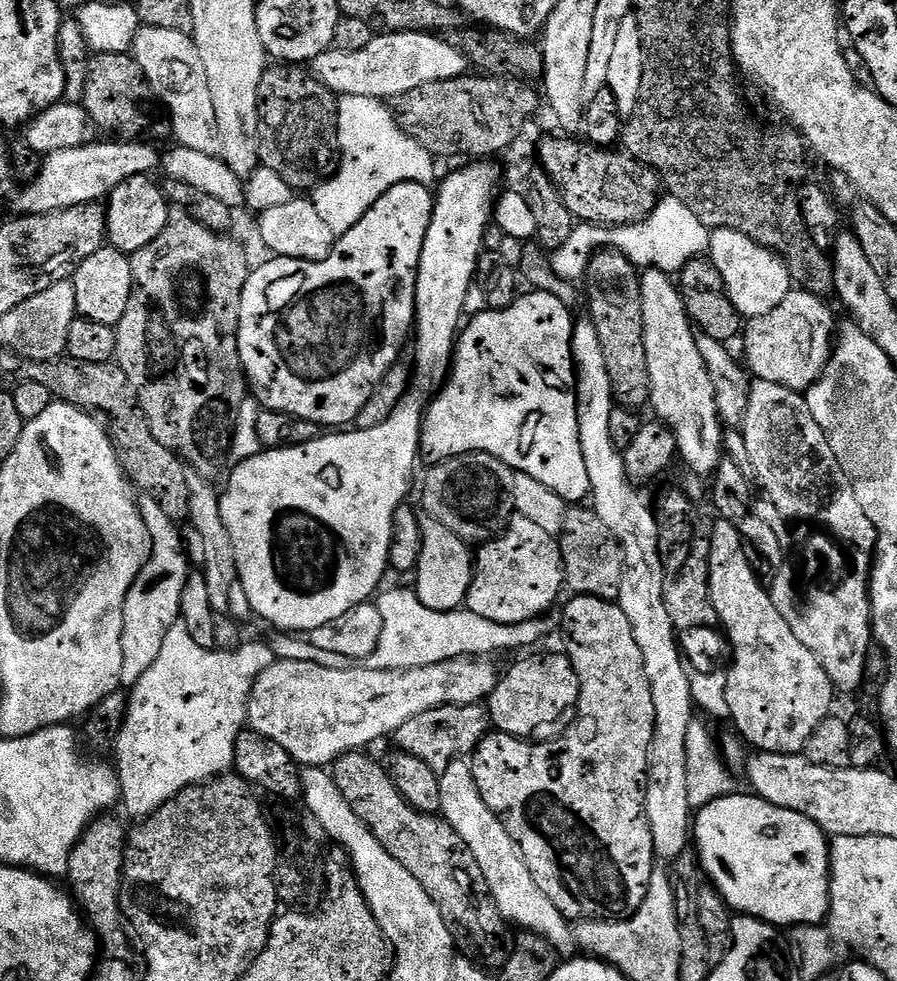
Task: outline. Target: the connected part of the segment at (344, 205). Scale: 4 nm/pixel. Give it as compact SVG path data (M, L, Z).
M341 96L336 105L338 110L338 138L340 139L340 169L319 184L311 193L312 205L318 210L318 215L329 224L330 230L334 230L336 237L346 234L346 230L353 228L359 220L394 186L402 182L414 182L415 184L435 185L438 180L436 176L436 164L431 152L426 151L421 144L410 134L404 132L404 127L396 118L396 113L385 101L375 100L369 96Z

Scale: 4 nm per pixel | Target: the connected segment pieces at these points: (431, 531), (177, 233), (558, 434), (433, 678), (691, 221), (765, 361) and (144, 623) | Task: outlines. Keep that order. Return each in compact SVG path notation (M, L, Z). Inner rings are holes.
M421 515L420 525L422 526L422 554L418 558L416 567L418 582L414 589L415 594L423 604L430 606L430 610L457 611L468 599L474 563L473 553L465 541L459 540L453 532L446 530L446 526L442 526L442 522L438 522L433 516Z
M169 207L166 230L150 246L131 253L130 306L115 325L115 363L130 378L154 438L176 453L191 471L209 478L216 478L229 463L228 451L238 414L242 402L250 396L238 350L240 303L250 263L243 246L230 237L207 229L183 207Z
M535 290L525 293L509 308L480 312L463 325L452 354L448 379L435 393L420 425L420 456L434 465L462 454L489 452L506 462L513 472L530 474L530 478L542 482L542 486L550 486L554 494L576 506L589 499L592 487L578 438L576 363L572 361L574 316L554 294Z
M458 656L453 660L443 660L432 666L422 666L421 668L411 668L410 670L370 670L363 666L354 666L350 670L329 670L327 666L318 666L314 662L277 660L261 676L258 676L254 682L252 693L248 699L246 724L251 731L278 742L278 746L282 746L282 750L289 752L296 759L297 764L310 768L324 768L325 766L335 764L336 759L346 752L364 750L369 747L367 744L372 744L375 740L382 739L383 736L391 737L398 730L398 726L402 726L402 722L414 718L414 714L422 714L422 710L430 710L431 708L446 706L447 704L478 704L487 701L488 695L494 690L498 679L498 671L496 672L495 666L491 664L492 662L491 659L479 656Z
M665 195L656 208L639 224L626 224L615 229L611 247L624 252L637 266L651 266L669 274L679 273L688 261L703 257L708 251L710 230L677 198Z
M793 290L770 314L751 317L742 332L742 360L749 373L757 380L807 393L828 365L838 332L838 319L828 309L828 302L812 292Z
M141 495L138 503L148 531L150 555L141 568L138 578L130 586L128 597L124 603L124 625L122 626L122 674L121 685L131 686L154 666L158 653L162 650L162 641L170 626L177 624L180 618L182 590L186 586L186 578L190 571L188 556L180 552L180 532L177 521L162 514L162 506L154 502L154 498Z

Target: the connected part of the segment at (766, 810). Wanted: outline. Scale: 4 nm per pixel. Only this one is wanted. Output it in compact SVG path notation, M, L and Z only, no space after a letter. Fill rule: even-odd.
M731 794L720 797L710 802L704 808L699 809L694 816L694 849L699 856L699 863L703 875L722 894L722 898L729 908L737 913L747 916L756 916L768 924L785 926L784 924L820 924L823 925L828 918L828 907L830 906L830 840L819 826L806 814L798 814L794 810L786 810L782 806L774 806L766 802L761 796L747 794L738 796Z

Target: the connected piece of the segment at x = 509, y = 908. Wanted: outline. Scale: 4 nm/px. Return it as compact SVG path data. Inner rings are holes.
M464 758L450 762L450 766L446 766L446 770L440 773L440 789L440 812L448 824L458 830L462 842L466 842L478 866L482 866L482 878L486 878L486 886L490 886L490 894L498 906L500 917L509 925L517 924L517 929L540 935L557 953L570 951L573 925L567 916L560 913L558 906L554 906L554 902L550 902L550 898L538 890L538 882L534 882L534 874L530 874L530 866L526 866L522 850L514 838L510 838L506 826L502 826L490 806L482 802L471 763Z

